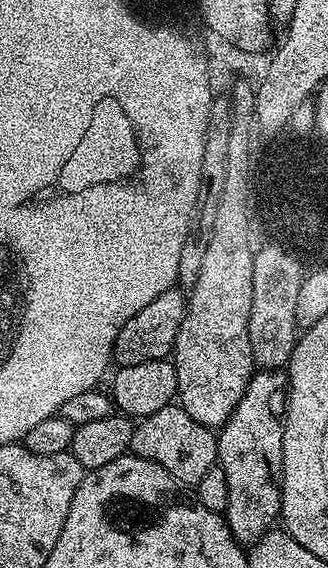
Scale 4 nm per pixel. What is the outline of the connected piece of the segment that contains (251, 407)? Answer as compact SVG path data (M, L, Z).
M258 369L247 384L243 400L217 434L217 460L227 476L225 522L234 538L252 544L274 529L281 512L281 460L287 378L280 369Z

